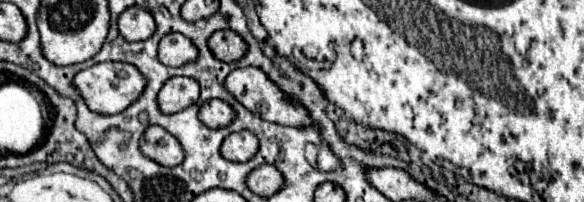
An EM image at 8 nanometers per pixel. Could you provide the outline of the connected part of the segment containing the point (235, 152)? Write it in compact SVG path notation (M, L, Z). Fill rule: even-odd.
M250 130L230 134L222 144L222 156L232 162L248 162L258 152L258 138Z

